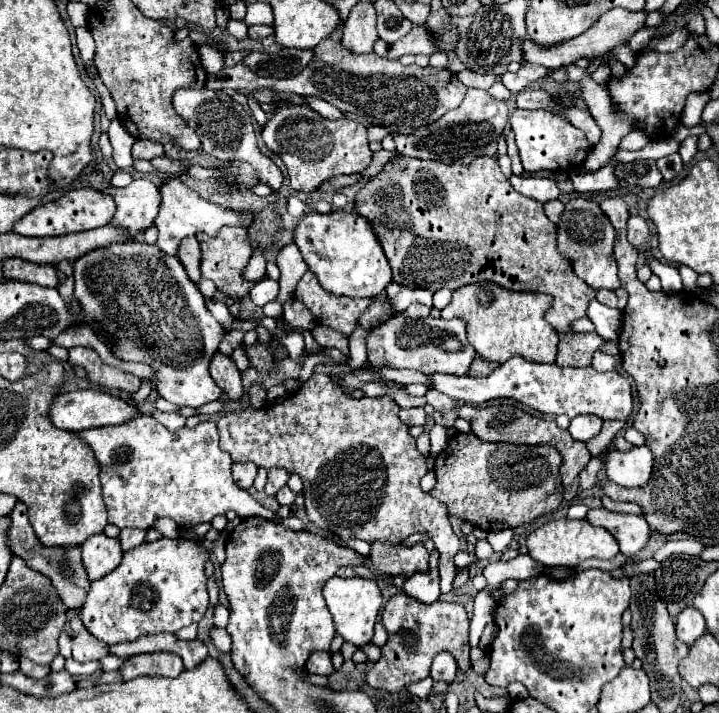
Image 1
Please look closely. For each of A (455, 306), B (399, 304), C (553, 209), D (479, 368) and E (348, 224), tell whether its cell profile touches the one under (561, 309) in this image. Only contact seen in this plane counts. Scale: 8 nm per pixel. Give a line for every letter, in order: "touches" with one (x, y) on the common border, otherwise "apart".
A: touches (520, 291)
B: touches (412, 287)
C: touches (548, 216)
D: apart
E: touches (377, 241)

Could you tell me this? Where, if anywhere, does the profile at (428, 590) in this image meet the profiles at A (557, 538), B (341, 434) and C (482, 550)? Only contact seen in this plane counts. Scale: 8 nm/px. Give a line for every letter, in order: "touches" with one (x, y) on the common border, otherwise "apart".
A: apart
B: touches (438, 571)
C: apart

